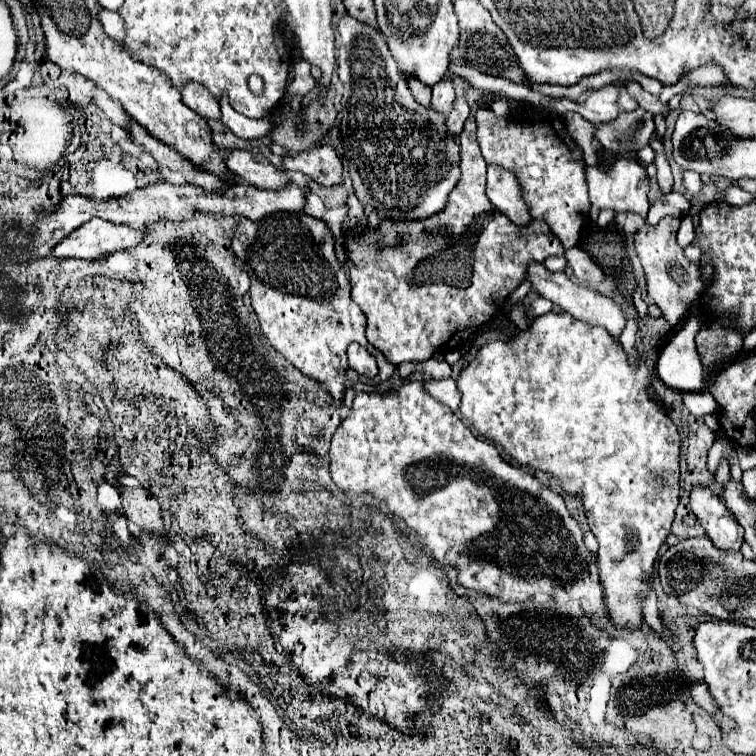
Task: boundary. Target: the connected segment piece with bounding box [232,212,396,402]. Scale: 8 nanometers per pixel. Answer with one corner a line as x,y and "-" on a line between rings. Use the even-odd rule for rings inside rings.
302,212
272,214
272,216
262,218
260,222
240,218
238,228
234,232
234,238
232,238
232,250
236,252
238,260
242,260
244,270
248,270
252,274
252,278
258,278
258,280
252,280
250,298
252,298
252,306
258,314
260,328
262,328
264,336
302,374
306,374
310,378
316,378
318,382
326,384
336,402
340,402
344,398
344,384
348,380
358,382
358,378
360,378
348,366
346,348
348,348
350,342
362,344
378,360
378,374
374,378
364,378
366,384
386,382
396,372
396,366
386,362
384,354
378,352
374,346
370,346
370,342
364,336
366,316
350,298
350,282
344,274
342,264
336,258
334,236
322,220
316,220
316,218
306,216

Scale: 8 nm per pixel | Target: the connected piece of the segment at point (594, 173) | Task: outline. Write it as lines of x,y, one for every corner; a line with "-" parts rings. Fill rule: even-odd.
620,158
610,170
586,168
586,182
588,182
590,202
600,210
610,208
614,212
636,212
642,218
646,218
646,212
650,208
650,202
648,202
650,180
648,180
646,168
640,162
632,158

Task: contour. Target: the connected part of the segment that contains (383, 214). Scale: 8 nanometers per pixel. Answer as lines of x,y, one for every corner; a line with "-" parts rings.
344,14
338,22
338,32
340,32
340,48
338,48
338,76
340,82
344,86
344,94
342,94
342,122
340,122
340,130
342,130
342,144
344,144
344,160
348,162
348,172
356,190
356,196
360,198
360,202
368,202
370,206
374,204
378,210
380,220
384,218
392,218
392,220
424,220
432,214
438,214
448,200
448,194
452,192
452,188
456,186
458,178
460,178
460,144
454,136
450,136
448,128
446,128
446,116
442,116
442,112
434,110
434,108
426,108
422,104
416,102
416,98
412,96
406,80
400,76
396,60
390,56
390,50
386,46
386,40
382,34
378,34
374,28
370,28
368,24
358,22
356,18
352,18
350,14

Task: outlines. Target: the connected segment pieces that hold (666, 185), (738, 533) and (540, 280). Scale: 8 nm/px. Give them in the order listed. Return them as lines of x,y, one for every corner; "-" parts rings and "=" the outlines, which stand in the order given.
652,136
650,140
650,146
656,150
656,168
658,168
658,174
656,174
656,180
658,180
658,186
660,186
660,192
666,194
672,190
672,170
666,162
666,154
664,154
664,146
662,146
662,140
658,140
656,136
=
708,486
692,488
690,506
716,548
740,550
744,542
742,526
734,520
724,502
=
530,264
528,274
526,274
526,280
532,282
532,288
534,288
540,296
544,296
544,298
548,298
550,302
558,304
564,312
568,312
568,314
574,316
576,320
582,320
582,322
586,322
586,324
604,326
604,328
610,332
610,336
614,336
614,338
618,338
618,336
622,334
622,330
624,330
624,326
626,326
626,316
624,316
624,310
620,308
620,304
616,304
612,298
608,298
608,296
604,296
604,294
600,294
600,292
596,292
596,290
590,290
590,288
586,288
586,286
574,284
564,272
552,274
552,272
548,272
542,264

